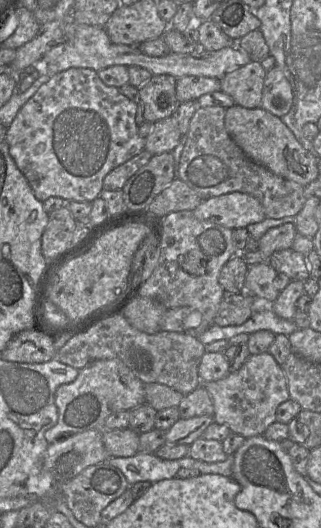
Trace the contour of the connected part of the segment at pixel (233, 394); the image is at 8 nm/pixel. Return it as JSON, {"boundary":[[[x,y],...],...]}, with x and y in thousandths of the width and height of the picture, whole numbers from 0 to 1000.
{"boundary":[[[835,667],[779,672],[745,701],[623,731],[660,752],[667,797],[704,805],[726,820],[760,830],[822,824],[832,811],[860,797],[866,769],[903,754],[885,703]]]}

